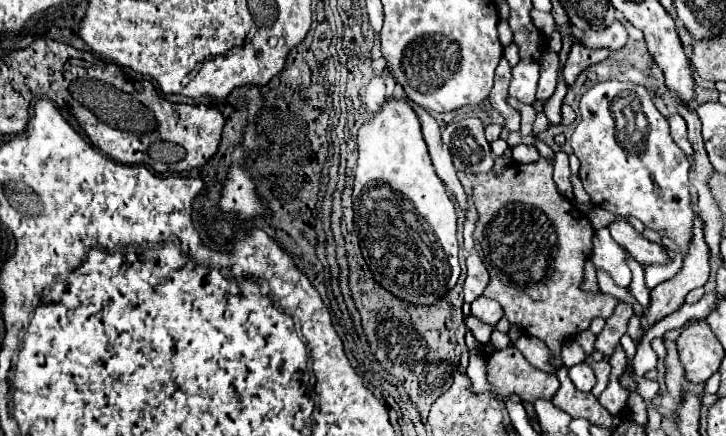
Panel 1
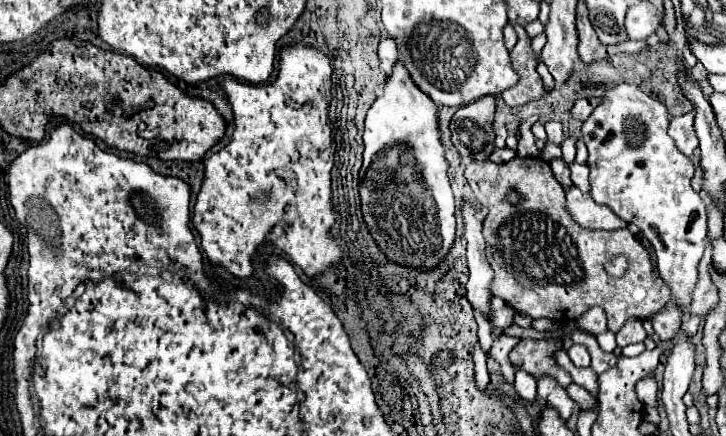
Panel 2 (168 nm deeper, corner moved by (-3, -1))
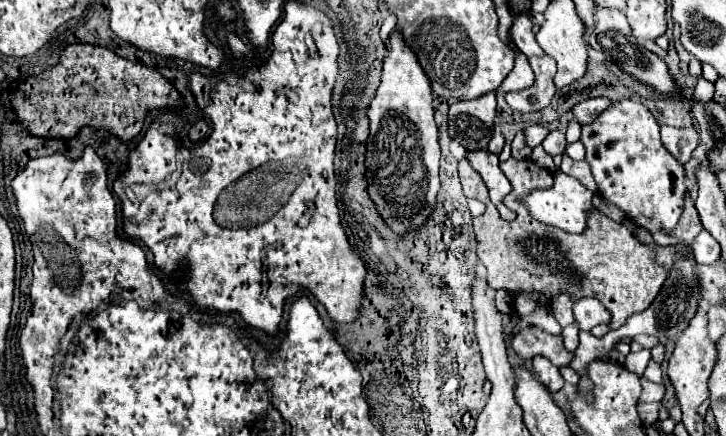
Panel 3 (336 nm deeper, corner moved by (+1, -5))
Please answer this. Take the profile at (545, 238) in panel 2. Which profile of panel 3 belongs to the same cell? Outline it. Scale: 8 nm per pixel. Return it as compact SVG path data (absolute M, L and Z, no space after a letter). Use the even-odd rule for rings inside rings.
M468 159L458 163L460 183L468 199L478 199L486 205L486 213L474 217L474 233L478 243L478 259L486 267L488 283L492 289L506 289L514 297L514 309L520 317L532 315L536 309L550 305L556 295L566 291L574 301L582 297L598 299L610 311L610 329L618 329L634 313L650 307L654 297L660 293L666 271L654 265L654 253L642 245L622 223L608 219L604 213L594 211L588 219L588 231L574 235L550 225L542 225L530 217L522 205L522 197L534 189L550 189L554 179L552 173L532 159L516 161L508 159L500 163L502 173L512 183L512 193L506 197L508 207L516 207L518 219L512 223L498 215L498 209L488 199L488 189L480 173L470 165Z

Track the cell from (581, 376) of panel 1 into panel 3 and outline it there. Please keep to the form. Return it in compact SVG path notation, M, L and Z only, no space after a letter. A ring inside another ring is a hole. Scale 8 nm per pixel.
M572 323L572 325L568 325L566 329L562 329L562 337L564 337L566 351L574 353L574 351L578 349L578 325Z

